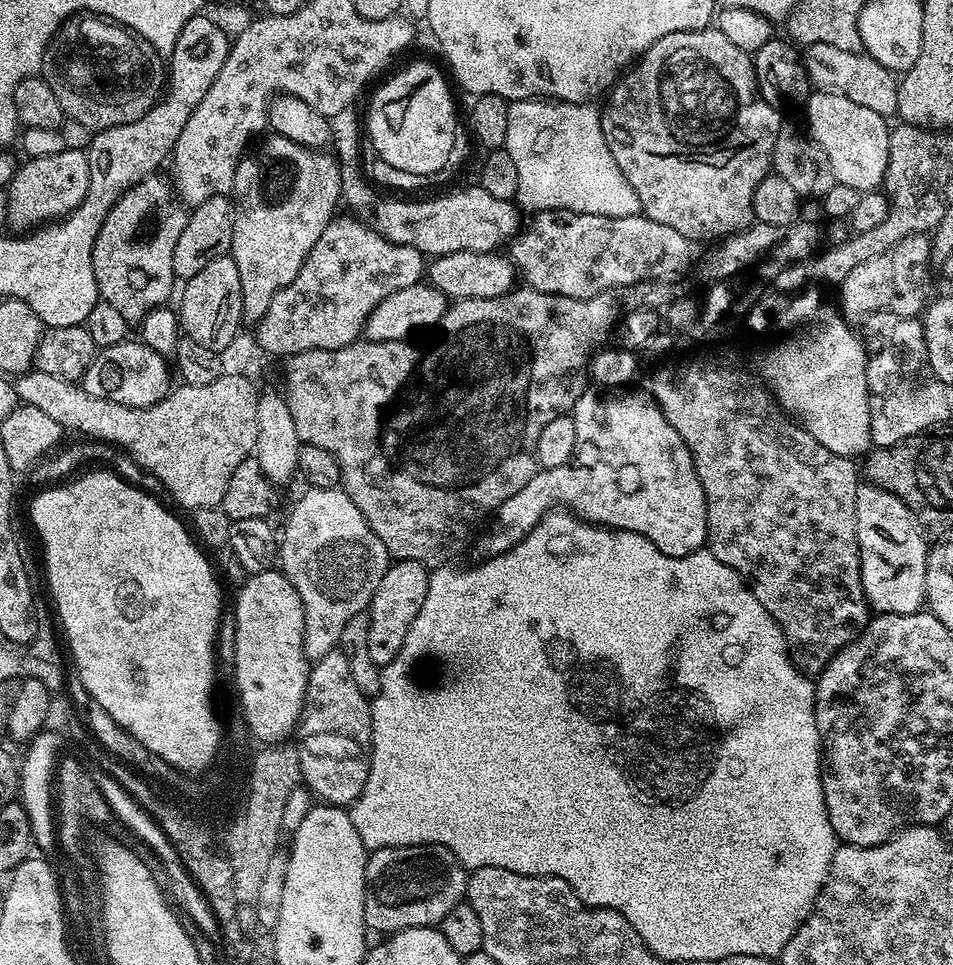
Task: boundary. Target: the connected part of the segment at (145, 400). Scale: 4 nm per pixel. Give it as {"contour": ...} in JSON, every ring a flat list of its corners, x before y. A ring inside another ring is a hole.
{"contour":[[129,338,109,348,101,348,84,372,82,387,94,398,106,398,131,408,145,408,158,402,170,391,168,366,165,357,158,355,139,339]]}

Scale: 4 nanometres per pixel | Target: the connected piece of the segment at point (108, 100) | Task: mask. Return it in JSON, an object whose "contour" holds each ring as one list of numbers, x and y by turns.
{"contour":[[75,16,61,25,44,48,40,77,53,91,67,119,97,132,137,121,153,107,164,86,164,62,161,53,123,25,96,16]]}

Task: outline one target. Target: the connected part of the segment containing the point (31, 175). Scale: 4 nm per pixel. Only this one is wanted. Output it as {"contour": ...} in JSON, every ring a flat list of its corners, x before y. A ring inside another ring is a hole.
{"contour":[[65,148,58,154,49,154,46,158,28,158,17,167,14,178,8,184,8,220,13,229,28,230,33,226,43,225,45,222,56,222,68,216,86,198,90,186,89,153,78,148]]}

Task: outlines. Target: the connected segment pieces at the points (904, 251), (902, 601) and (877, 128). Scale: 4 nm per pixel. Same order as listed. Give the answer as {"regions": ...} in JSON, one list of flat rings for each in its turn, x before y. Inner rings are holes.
{"regions":[[[923,232,910,234,910,238,902,238,902,242,890,246,878,258,870,258,870,262,862,262,862,266,850,270,846,282,838,289,838,307,853,326,859,325,859,320,866,319,871,312,889,312,892,318,919,317,933,295,932,272,934,276,931,239]],[[867,482,861,483,858,490,858,550,860,551,860,565,862,566,862,586,864,587,864,597,868,599,869,609,873,613,879,614,914,614,921,611,926,604,926,566,928,565,928,549,929,541,924,541,926,537,925,529,922,527,916,515,906,506,906,502,902,502,902,498,895,496,890,490,882,490,878,486]],[[813,91,806,101,808,124,806,130,818,147,824,151,834,170,837,184,854,186,862,194,875,192,884,183,884,175,890,163,889,121,882,114,874,114,867,106,858,106,842,94]]]}

